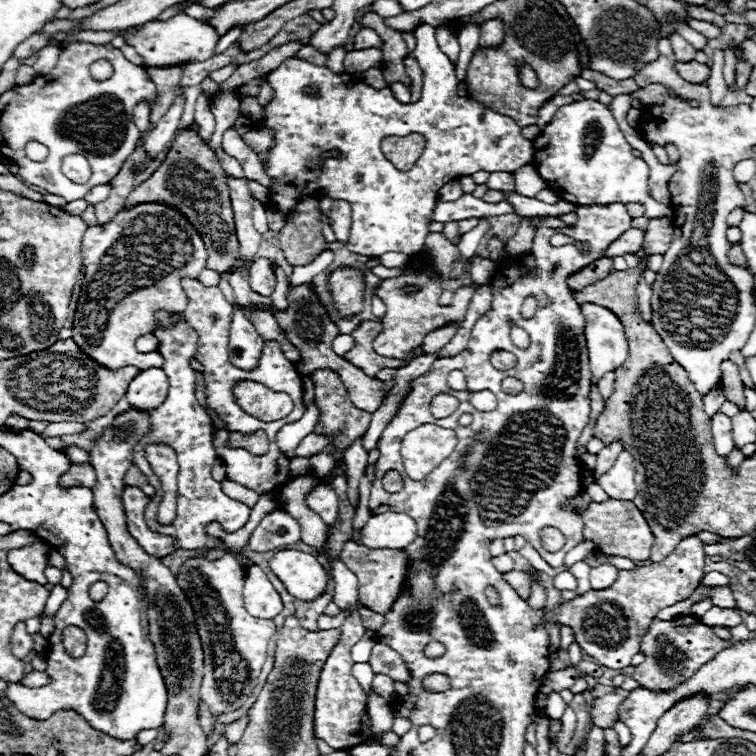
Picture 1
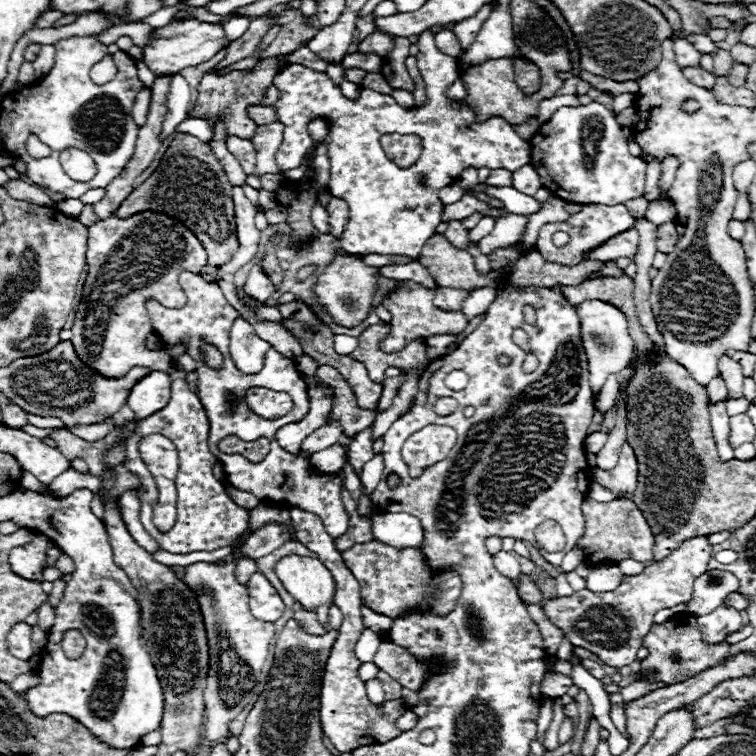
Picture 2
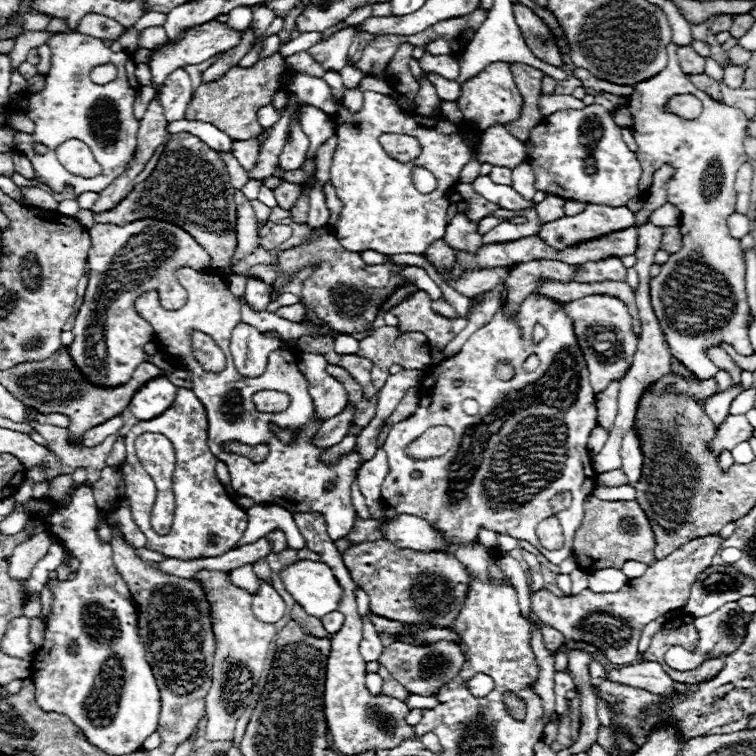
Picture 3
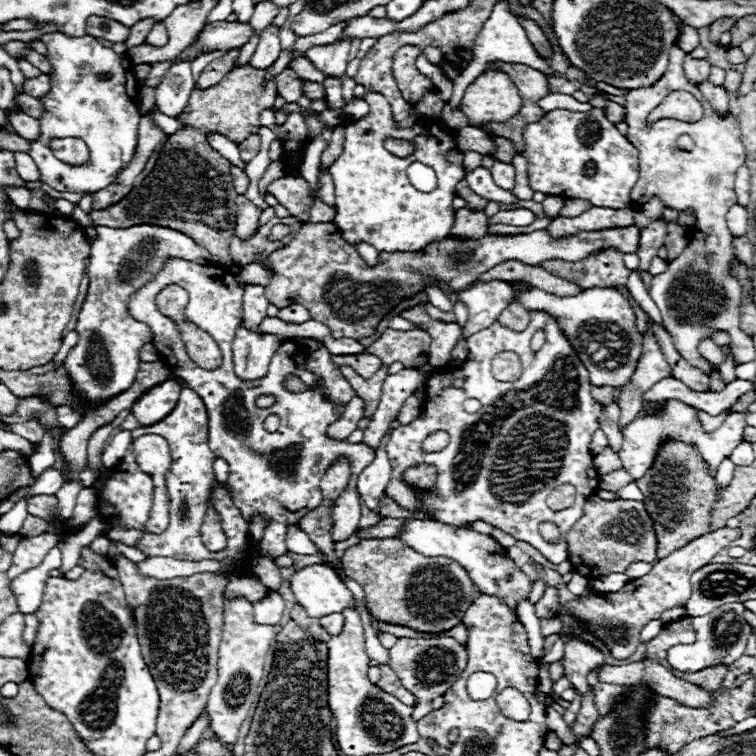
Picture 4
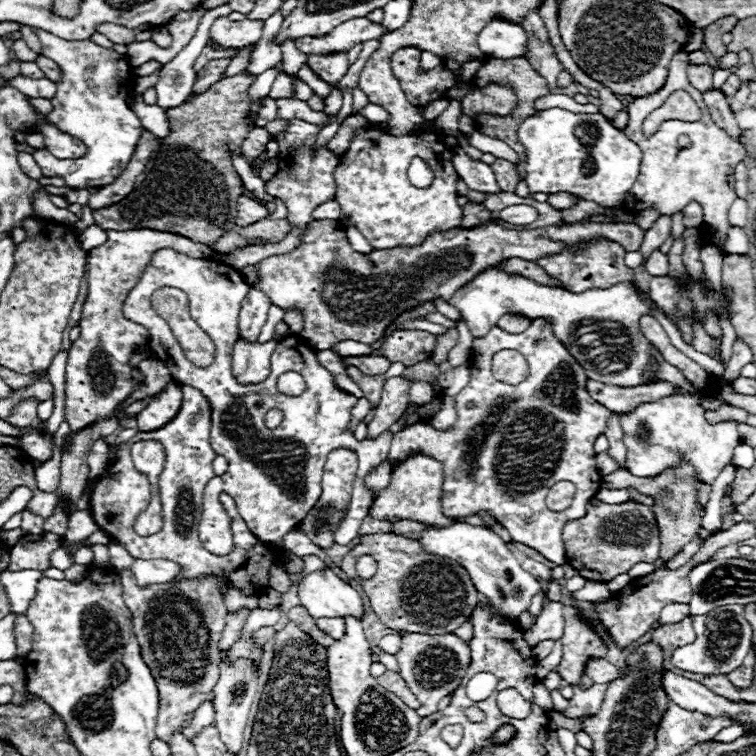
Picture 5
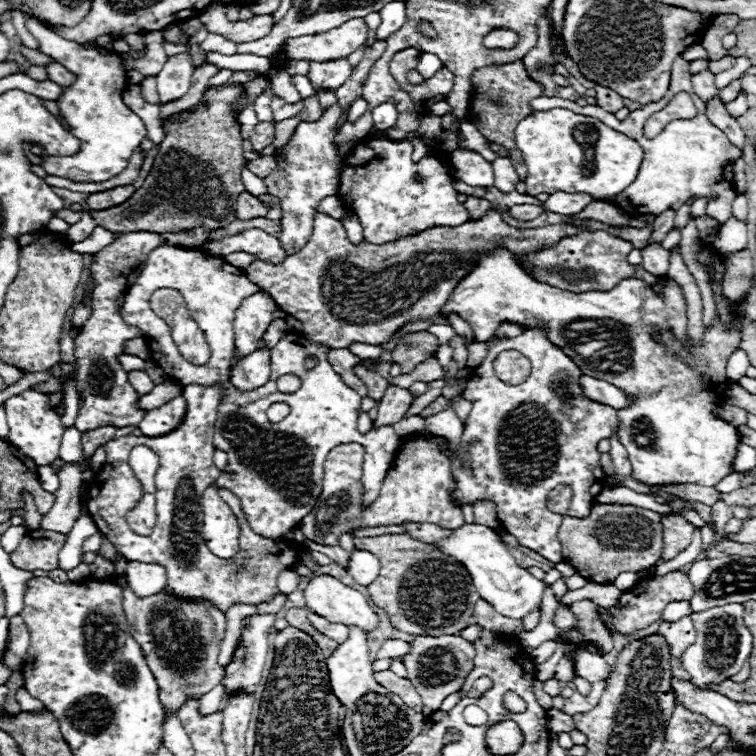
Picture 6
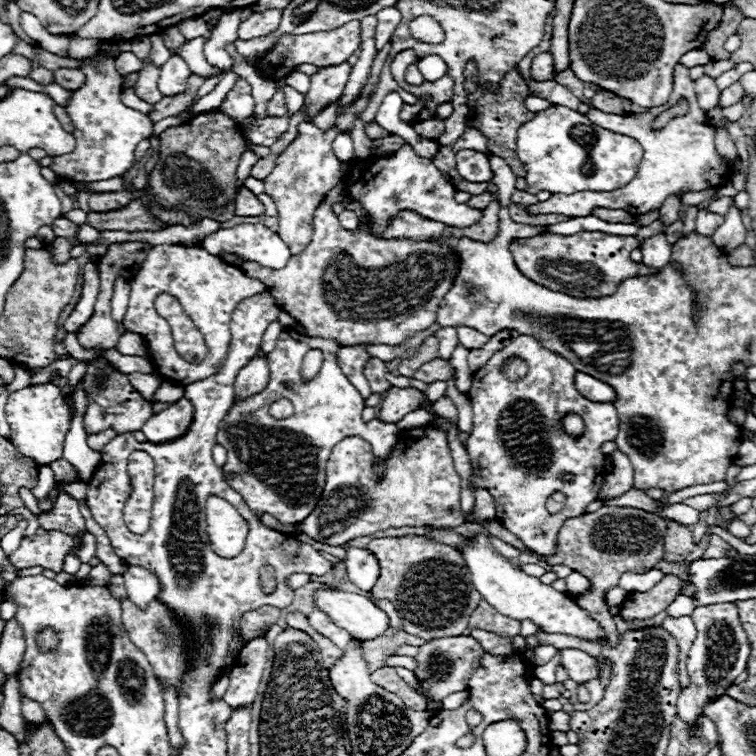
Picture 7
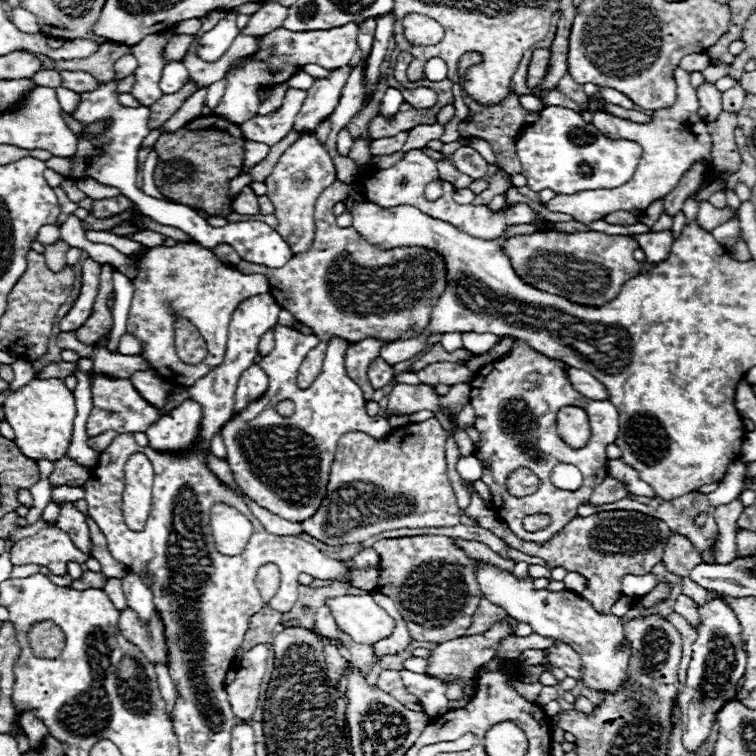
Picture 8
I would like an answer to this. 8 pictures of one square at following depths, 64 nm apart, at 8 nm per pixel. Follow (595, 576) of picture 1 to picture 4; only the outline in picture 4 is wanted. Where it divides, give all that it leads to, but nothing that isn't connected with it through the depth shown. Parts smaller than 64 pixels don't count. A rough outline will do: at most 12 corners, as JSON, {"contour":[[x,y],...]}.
{"contour":[[618,572],[592,578],[600,592],[618,592],[628,576]]}

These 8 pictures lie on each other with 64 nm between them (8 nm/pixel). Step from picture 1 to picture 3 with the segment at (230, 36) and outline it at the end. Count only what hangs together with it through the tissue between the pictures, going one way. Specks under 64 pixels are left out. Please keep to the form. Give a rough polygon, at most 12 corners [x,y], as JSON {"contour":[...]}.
{"contour":[[236,6],[228,14],[228,26],[250,28],[252,8]]}

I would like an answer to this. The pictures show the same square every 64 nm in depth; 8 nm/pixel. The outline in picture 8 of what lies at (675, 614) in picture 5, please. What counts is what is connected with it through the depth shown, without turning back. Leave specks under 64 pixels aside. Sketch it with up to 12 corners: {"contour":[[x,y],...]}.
{"contour":[[680,594],[674,610],[694,628],[700,624],[698,604]]}

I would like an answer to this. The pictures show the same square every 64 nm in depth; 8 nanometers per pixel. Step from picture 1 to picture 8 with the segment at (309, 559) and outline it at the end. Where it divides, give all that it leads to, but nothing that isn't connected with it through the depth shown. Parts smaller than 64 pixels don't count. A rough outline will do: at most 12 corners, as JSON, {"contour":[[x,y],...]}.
{"contour":[[370,594],[330,598],[338,628],[358,644],[388,638],[396,620]]}

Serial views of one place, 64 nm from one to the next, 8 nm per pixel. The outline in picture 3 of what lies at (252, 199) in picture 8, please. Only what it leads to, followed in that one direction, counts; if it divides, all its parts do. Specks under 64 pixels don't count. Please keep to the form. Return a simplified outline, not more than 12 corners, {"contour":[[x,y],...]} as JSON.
{"contour":[[234,194],[238,248],[234,260],[258,246],[258,226],[252,202]]}

